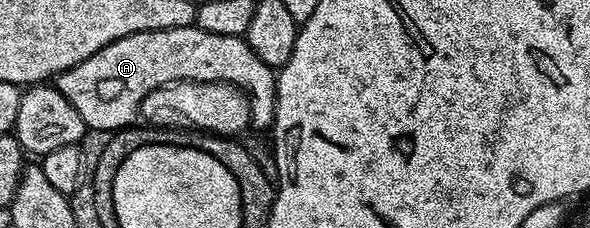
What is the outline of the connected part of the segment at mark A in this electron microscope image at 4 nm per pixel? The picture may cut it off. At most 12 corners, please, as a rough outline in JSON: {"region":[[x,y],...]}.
{"region":[[193,26],[118,38],[55,77],[84,125],[133,127],[180,80],[228,83],[251,127],[276,118],[274,69],[244,36]]}

